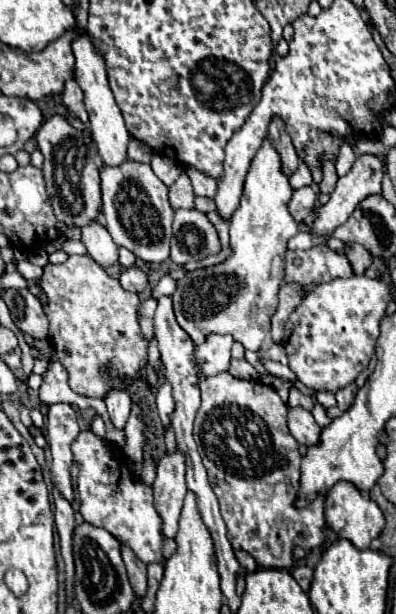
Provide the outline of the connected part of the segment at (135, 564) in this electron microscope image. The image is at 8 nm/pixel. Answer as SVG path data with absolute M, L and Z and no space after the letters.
M119 544L119 546L121 546L121 556L123 556L123 562L127 568L129 582L133 586L135 594L143 598L147 592L147 566L133 554L133 550L129 550L129 546L125 546L125 544Z

